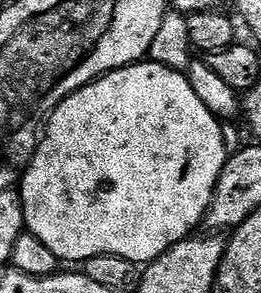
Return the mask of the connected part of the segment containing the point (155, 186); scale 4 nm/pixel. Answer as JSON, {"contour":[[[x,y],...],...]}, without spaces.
{"contour":[[[149,59],[126,65],[123,69],[114,69],[98,80],[91,81],[84,88],[70,93],[49,114],[38,142],[38,149],[20,177],[22,217],[26,220],[26,229],[36,239],[40,239],[40,243],[44,243],[44,247],[48,247],[48,251],[52,251],[52,255],[56,255],[62,263],[84,263],[92,259],[92,255],[120,255],[124,259],[134,261],[139,267],[155,261],[161,253],[168,252],[177,241],[184,241],[191,236],[197,230],[194,229],[197,225],[203,224],[218,176],[228,156],[222,127],[223,122],[215,117],[212,111],[208,111],[208,107],[204,107],[200,95],[196,95],[196,91],[190,86],[189,76],[185,72],[169,69]]]}

